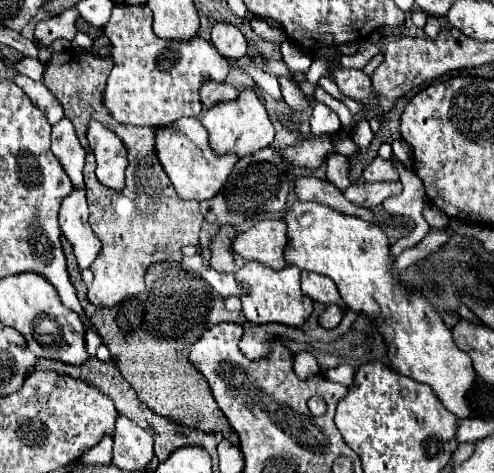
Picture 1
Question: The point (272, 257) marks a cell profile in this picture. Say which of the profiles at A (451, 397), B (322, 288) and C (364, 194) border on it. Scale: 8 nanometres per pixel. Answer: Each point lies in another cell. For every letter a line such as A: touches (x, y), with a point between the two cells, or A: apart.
A: touches (285, 242)
B: apart
C: apart

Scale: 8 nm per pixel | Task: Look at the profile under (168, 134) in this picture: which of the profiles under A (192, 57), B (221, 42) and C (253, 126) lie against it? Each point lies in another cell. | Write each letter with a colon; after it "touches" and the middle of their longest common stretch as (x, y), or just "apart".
A: touches (176, 120)
B: apart
C: touches (210, 144)

